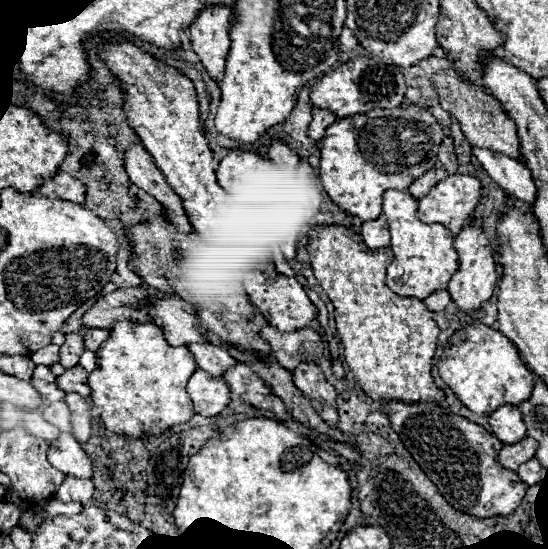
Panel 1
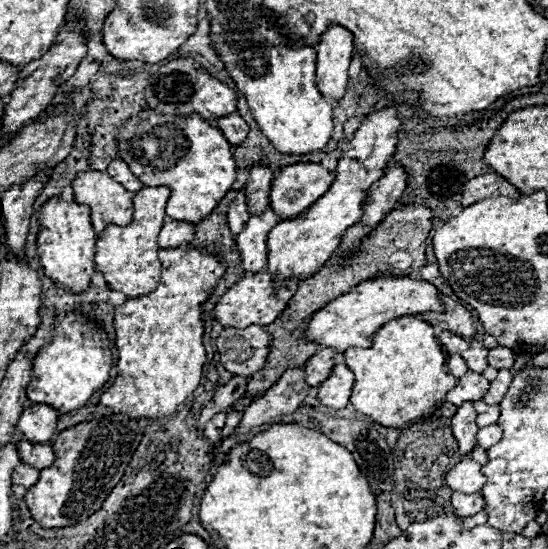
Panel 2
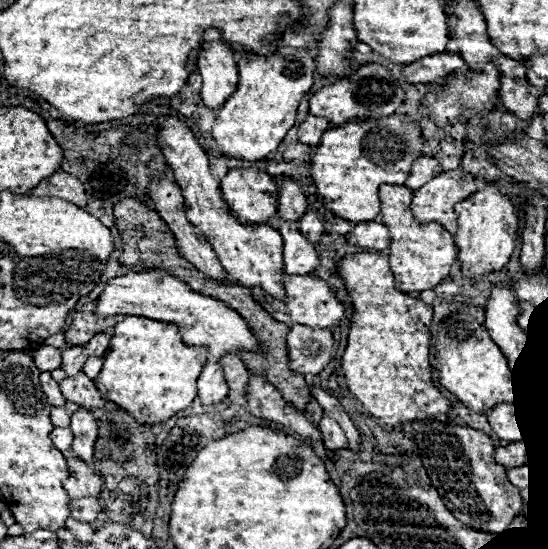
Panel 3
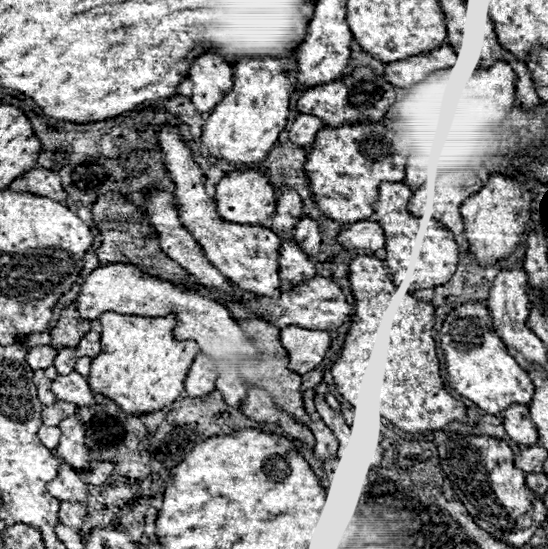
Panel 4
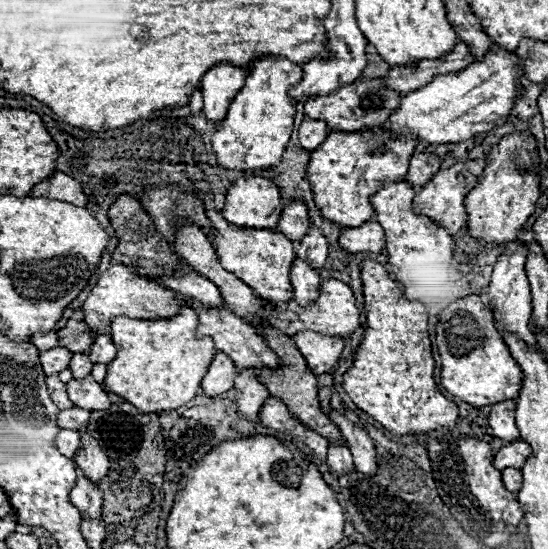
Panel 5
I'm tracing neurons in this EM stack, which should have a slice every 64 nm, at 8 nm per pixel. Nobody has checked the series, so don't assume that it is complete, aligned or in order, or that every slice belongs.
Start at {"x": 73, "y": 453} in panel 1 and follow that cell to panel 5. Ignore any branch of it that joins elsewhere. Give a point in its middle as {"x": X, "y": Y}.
{"x": 88, "y": 499}

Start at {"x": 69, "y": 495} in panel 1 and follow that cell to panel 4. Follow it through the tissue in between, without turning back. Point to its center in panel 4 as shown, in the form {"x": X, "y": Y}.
{"x": 72, "y": 515}

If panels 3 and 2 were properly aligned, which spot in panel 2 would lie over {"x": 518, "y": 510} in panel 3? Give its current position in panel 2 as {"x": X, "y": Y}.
{"x": 29, "y": 510}

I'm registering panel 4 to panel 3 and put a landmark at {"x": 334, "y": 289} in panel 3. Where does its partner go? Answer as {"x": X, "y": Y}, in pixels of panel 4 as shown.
{"x": 328, "y": 288}

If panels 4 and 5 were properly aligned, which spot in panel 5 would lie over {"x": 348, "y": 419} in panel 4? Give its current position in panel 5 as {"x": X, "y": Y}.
{"x": 359, "y": 422}

